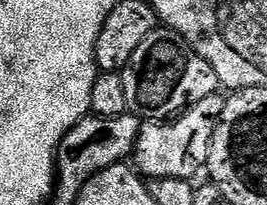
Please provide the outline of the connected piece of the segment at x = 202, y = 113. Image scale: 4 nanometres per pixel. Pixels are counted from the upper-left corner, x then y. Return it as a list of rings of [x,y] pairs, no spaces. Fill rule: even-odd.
[[[217,93],[212,96],[204,96],[204,100],[200,100],[190,109],[182,111],[173,120],[143,121],[132,155],[133,165],[139,175],[150,180],[160,178],[197,179],[197,174],[206,170],[212,136],[216,132],[216,124],[225,107],[226,98],[221,93]]]

